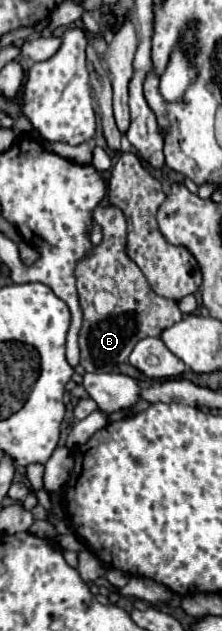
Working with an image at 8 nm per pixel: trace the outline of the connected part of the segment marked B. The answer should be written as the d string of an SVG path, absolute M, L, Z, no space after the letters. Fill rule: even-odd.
M95 207L93 219L103 227L103 241L91 249L91 253L81 259L75 267L77 291L83 309L83 327L79 331L79 349L81 349L81 365L89 373L109 373L117 363L125 363L131 355L133 347L145 337L159 337L165 327L183 319L175 301L159 297L149 287L145 275L129 259L125 251L127 239L127 223L121 209ZM97 291L109 291L117 297L117 307L109 315L99 315L93 307L93 297Z

